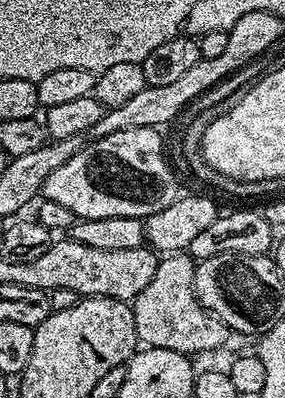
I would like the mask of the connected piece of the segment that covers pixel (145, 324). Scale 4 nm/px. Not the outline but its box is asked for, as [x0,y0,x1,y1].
[130,253,230,357]

